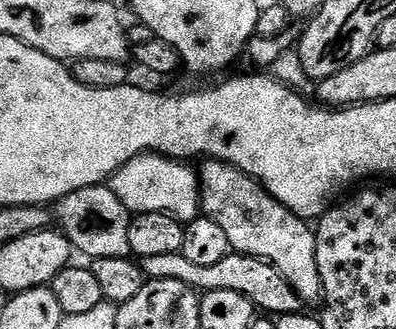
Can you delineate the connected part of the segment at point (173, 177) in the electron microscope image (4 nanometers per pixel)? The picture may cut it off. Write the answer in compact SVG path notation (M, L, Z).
M142 153L127 161L110 179L109 186L131 215L137 213L168 213L184 223L195 220L201 213L199 199L199 174L190 164L169 157L160 157L158 153Z

